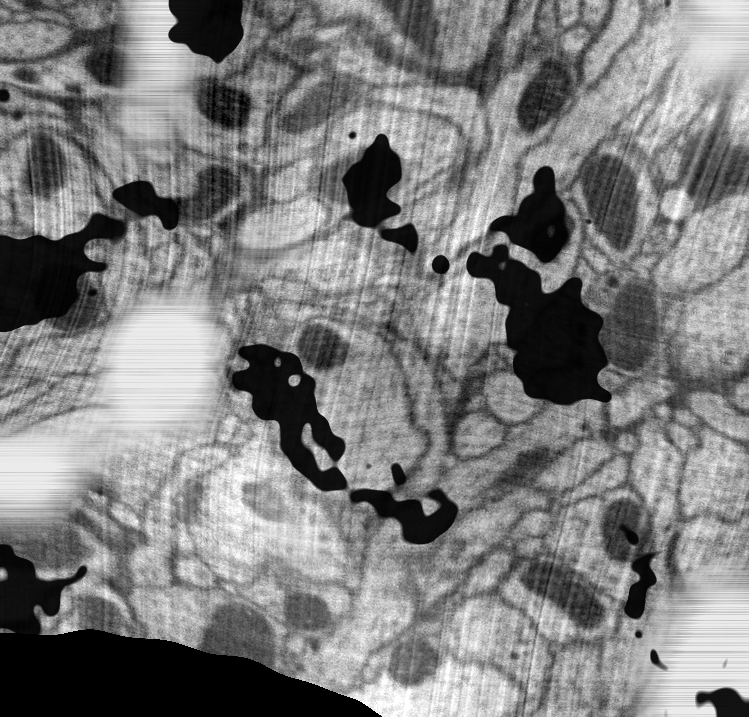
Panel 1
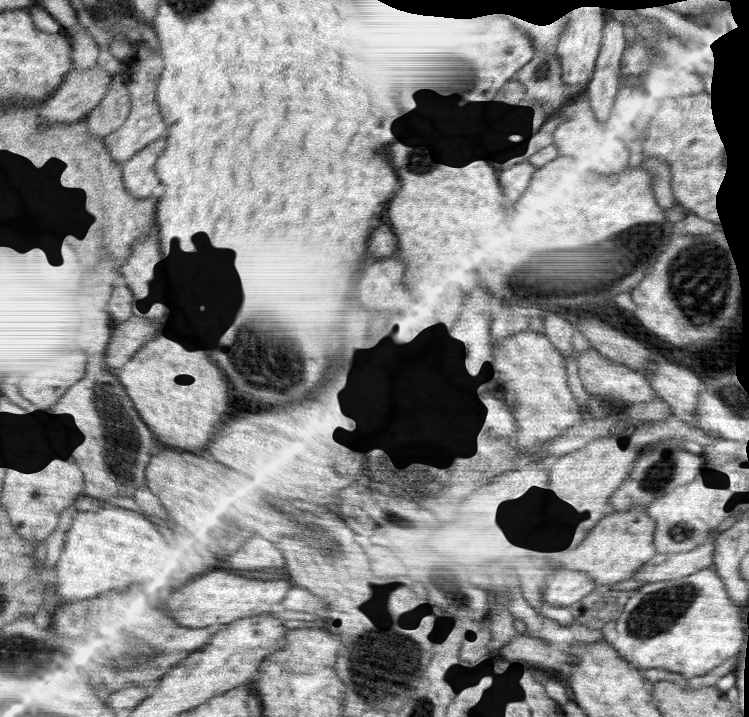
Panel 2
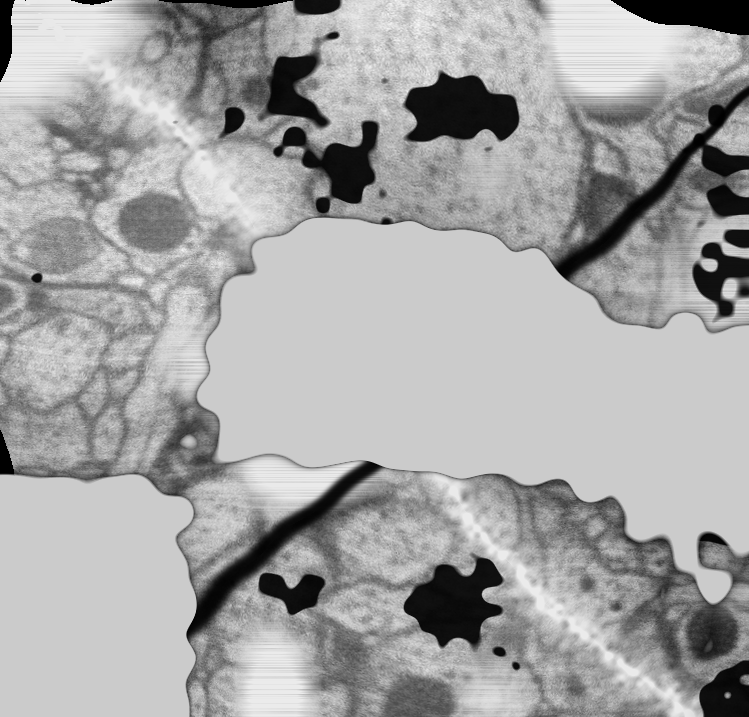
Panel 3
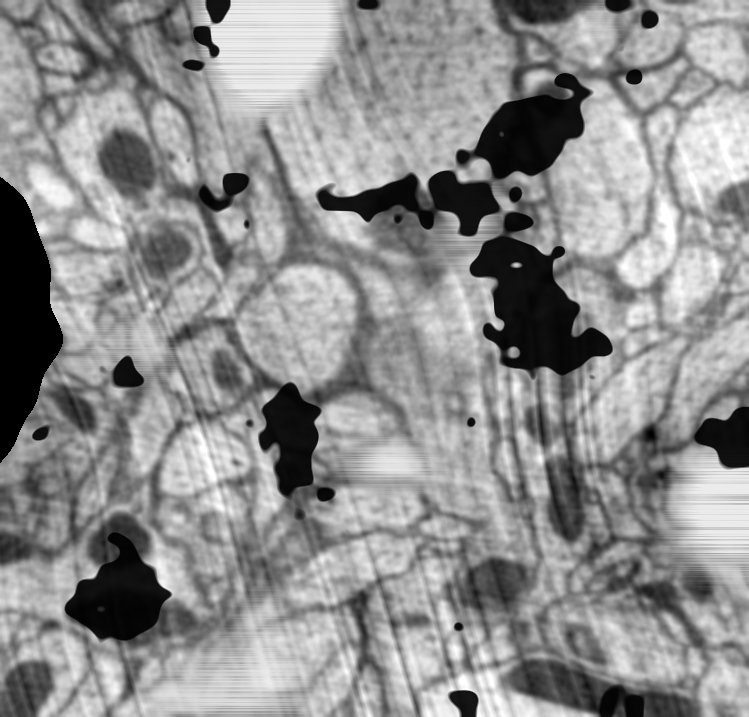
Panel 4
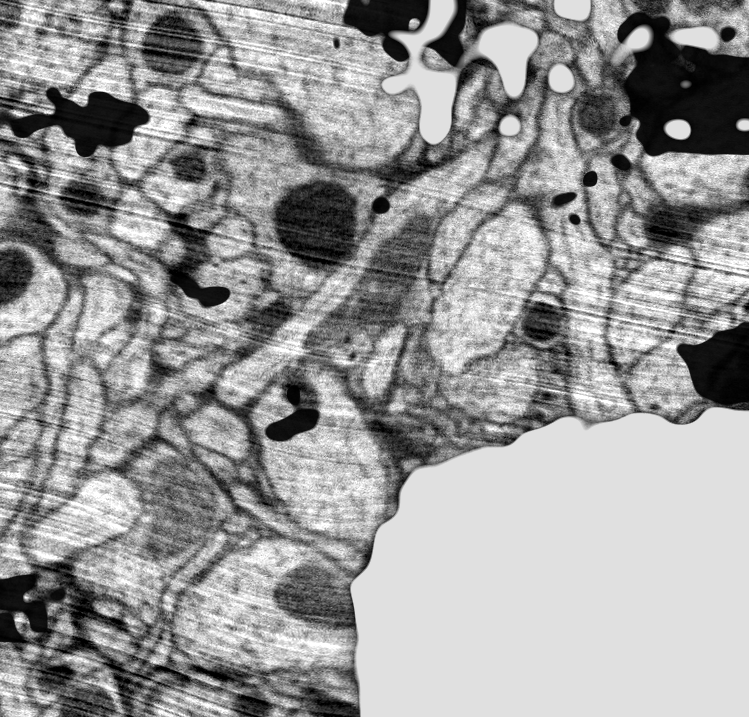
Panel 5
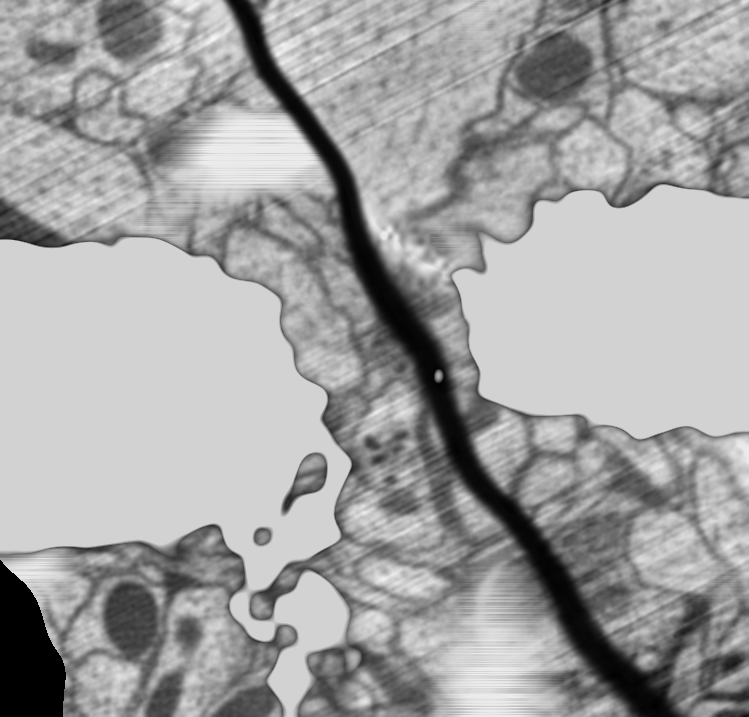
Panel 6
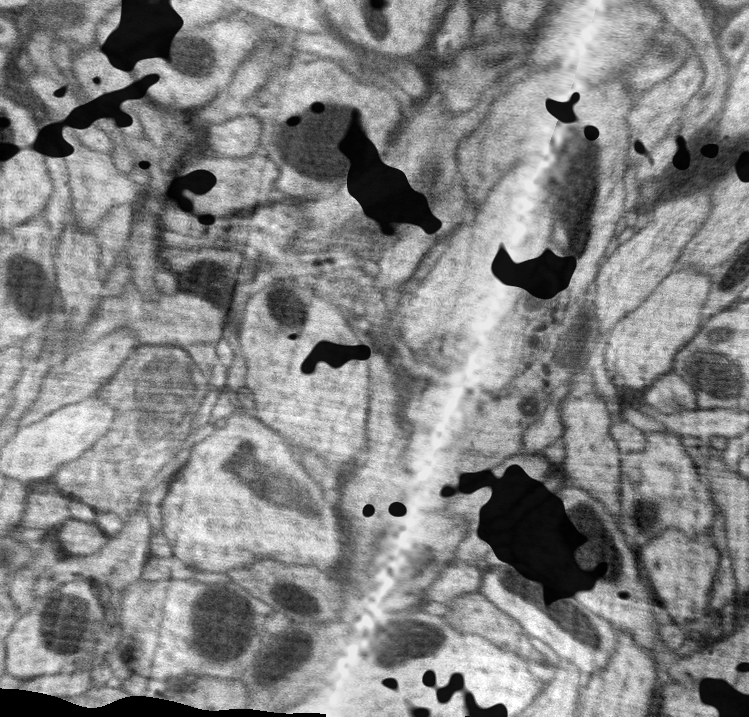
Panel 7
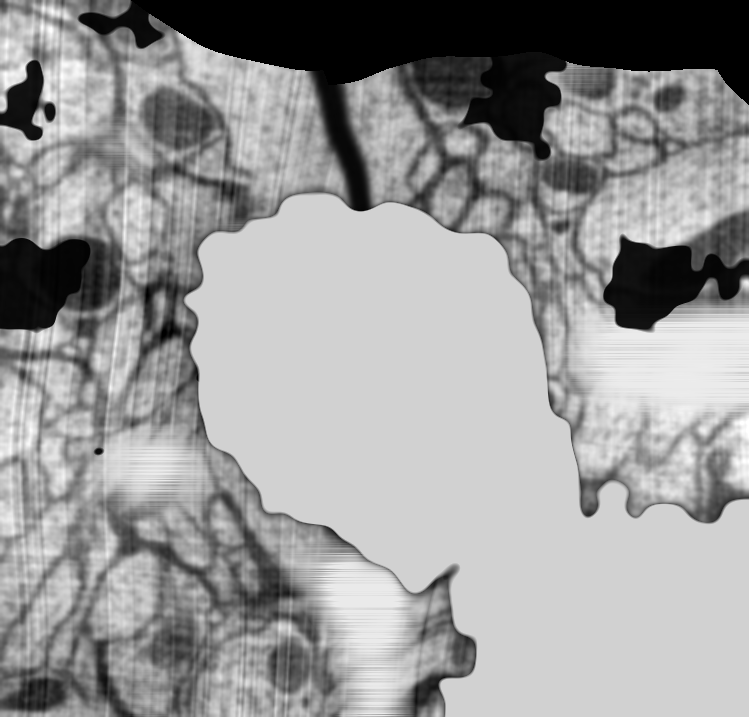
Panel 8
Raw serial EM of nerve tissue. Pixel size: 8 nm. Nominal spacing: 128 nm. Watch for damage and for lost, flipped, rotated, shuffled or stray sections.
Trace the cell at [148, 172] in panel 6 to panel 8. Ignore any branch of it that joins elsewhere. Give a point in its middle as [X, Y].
[560, 227]

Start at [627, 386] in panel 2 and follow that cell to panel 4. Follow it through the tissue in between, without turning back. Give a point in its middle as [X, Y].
[746, 276]

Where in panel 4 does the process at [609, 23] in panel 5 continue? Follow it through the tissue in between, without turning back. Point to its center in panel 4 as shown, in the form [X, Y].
[718, 49]

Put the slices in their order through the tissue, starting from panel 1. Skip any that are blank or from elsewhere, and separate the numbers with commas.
1, 7, 5, 6, 8, 3, 4, 2

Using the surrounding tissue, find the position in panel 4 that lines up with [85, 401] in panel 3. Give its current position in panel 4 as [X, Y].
[99, 335]

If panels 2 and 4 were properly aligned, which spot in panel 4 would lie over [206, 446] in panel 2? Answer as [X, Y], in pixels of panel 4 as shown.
[324, 368]

